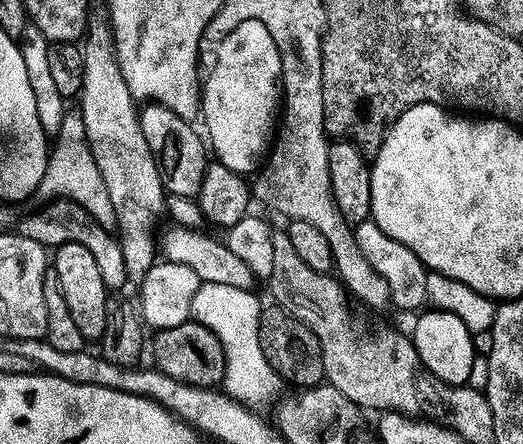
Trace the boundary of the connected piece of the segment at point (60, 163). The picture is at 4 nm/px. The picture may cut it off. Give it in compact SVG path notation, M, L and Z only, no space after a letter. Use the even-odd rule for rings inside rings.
M66 120L61 133L53 142L52 152L46 162L46 174L36 194L37 200L42 200L42 203L49 203L55 199L74 201L80 207L84 207L100 223L100 227L115 234L118 230L118 216L111 195L108 194L107 184L104 183L103 173L94 162L89 148L74 149L74 125L73 120Z

